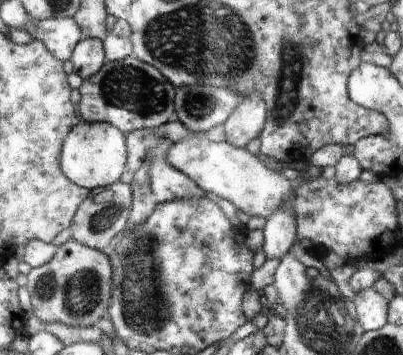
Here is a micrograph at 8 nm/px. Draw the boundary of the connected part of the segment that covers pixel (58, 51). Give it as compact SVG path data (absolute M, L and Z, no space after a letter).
M30 17L24 30L34 40L45 43L46 49L61 62L73 56L74 49L84 38L81 27L69 17L49 20L35 20Z

